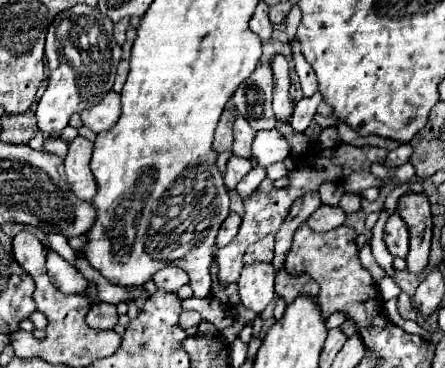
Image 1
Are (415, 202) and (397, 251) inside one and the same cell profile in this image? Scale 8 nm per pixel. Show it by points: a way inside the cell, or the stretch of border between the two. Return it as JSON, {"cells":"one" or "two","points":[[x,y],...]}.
{"cells":"two","points":[[396,213],[400,214],[400,217],[404,220],[404,223],[406,223],[409,231],[410,246],[408,255],[406,255],[405,258]]}

